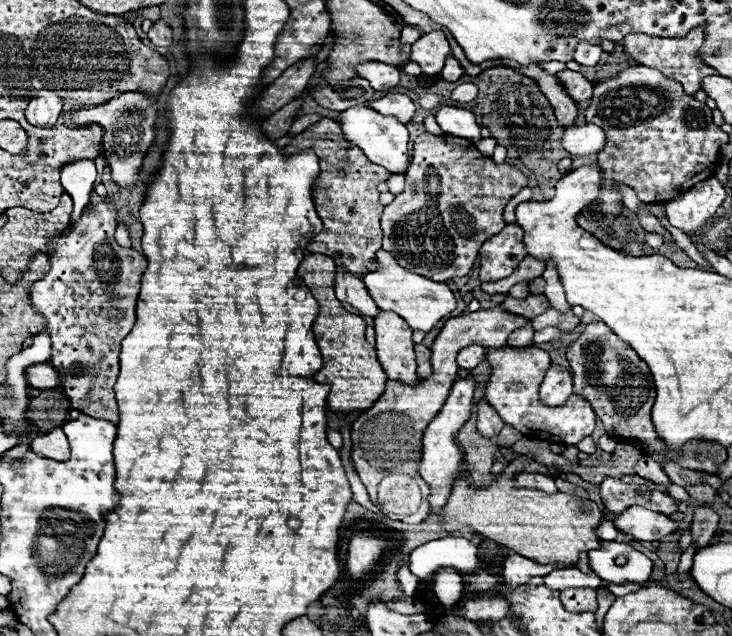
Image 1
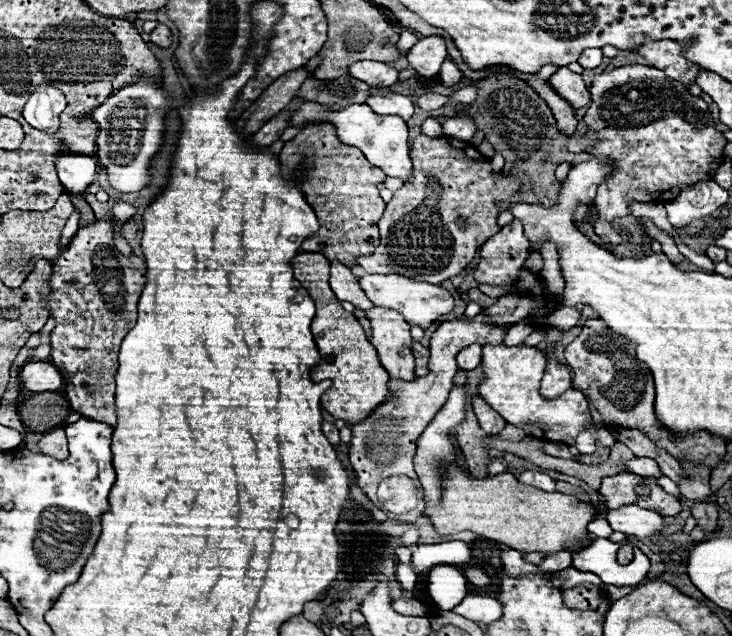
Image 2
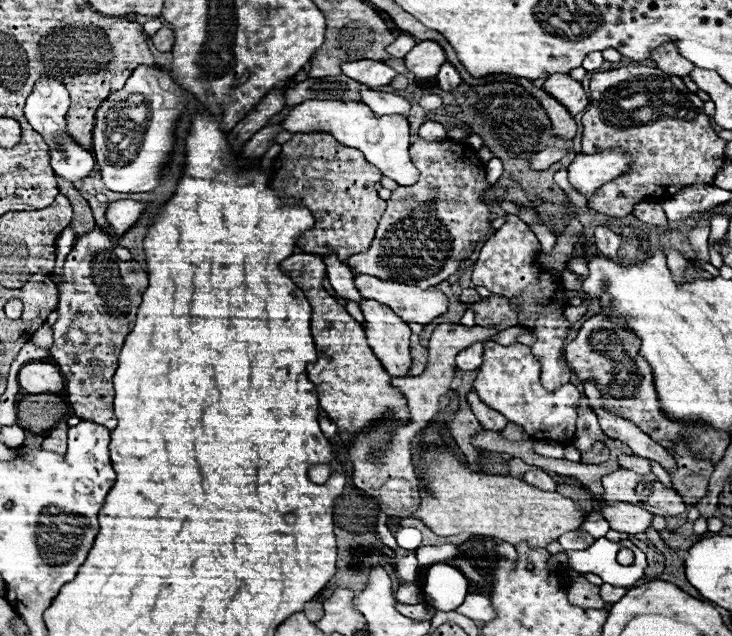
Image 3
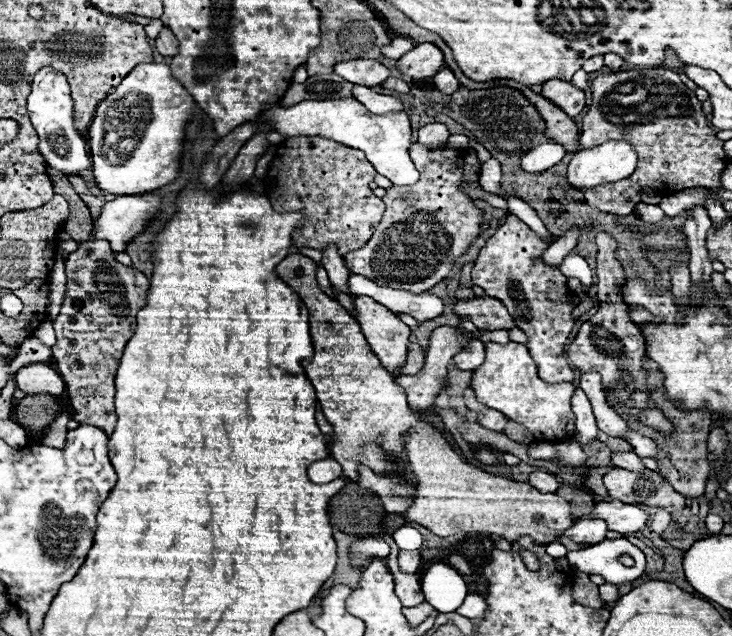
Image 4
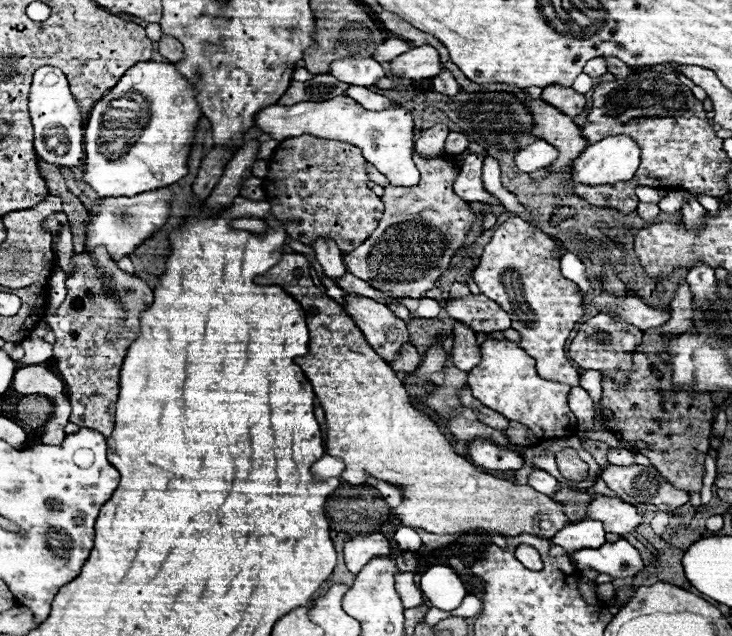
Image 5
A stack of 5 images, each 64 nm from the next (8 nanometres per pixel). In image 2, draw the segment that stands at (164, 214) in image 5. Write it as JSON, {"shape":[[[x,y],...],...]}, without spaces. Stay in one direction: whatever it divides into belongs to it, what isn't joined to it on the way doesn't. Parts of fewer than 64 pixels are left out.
{"shape":[[[118,202],[118,204],[114,206],[114,210],[112,210],[112,218],[114,218],[118,224],[126,222],[126,220],[132,218],[132,216],[134,216],[134,206],[132,206],[132,204],[126,204],[126,202]]]}

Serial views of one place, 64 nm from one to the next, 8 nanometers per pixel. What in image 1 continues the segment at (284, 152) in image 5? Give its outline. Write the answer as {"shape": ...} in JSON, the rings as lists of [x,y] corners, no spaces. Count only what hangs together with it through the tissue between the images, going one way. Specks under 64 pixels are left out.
{"shape":[[[322,118],[304,132],[296,134],[284,152],[294,154],[306,148],[314,150],[320,158],[320,176],[314,182],[314,204],[324,224],[324,230],[306,248],[308,252],[334,258],[338,266],[360,278],[360,270],[364,270],[374,254],[382,248],[384,234],[380,228],[380,214],[384,206],[378,202],[380,192],[376,184],[388,180],[390,172],[366,160],[364,152],[344,138],[340,124],[332,118]]]}

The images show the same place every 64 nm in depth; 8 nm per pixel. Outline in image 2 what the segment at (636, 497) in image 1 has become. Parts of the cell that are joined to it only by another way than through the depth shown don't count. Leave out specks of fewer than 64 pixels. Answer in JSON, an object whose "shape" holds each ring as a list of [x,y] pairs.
{"shape":[[[622,472],[604,478],[600,494],[604,496],[604,504],[610,510],[616,510],[624,504],[638,504],[662,516],[676,516],[682,510],[680,500],[666,494],[654,478],[636,476],[632,472]]]}

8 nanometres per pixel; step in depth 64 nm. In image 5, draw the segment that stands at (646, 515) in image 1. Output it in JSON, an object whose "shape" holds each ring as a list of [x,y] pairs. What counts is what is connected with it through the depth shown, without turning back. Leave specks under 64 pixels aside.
{"shape":[[[598,496],[590,502],[588,518],[602,520],[606,532],[620,536],[634,532],[642,522],[642,514],[636,510],[636,506],[608,496]]]}

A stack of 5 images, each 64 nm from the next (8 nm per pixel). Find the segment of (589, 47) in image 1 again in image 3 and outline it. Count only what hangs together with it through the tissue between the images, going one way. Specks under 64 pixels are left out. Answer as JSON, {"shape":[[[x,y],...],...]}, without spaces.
{"shape":[[[590,52],[590,54],[584,58],[582,68],[584,68],[584,70],[596,70],[596,68],[600,68],[602,62],[604,62],[602,52]]]}

